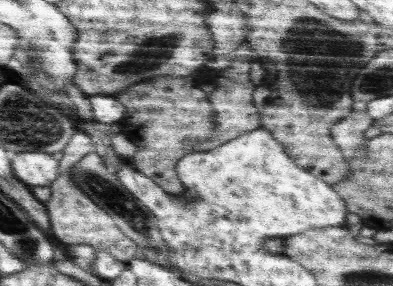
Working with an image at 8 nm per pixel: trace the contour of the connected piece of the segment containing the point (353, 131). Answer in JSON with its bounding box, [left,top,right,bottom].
[330,113,373,157]

